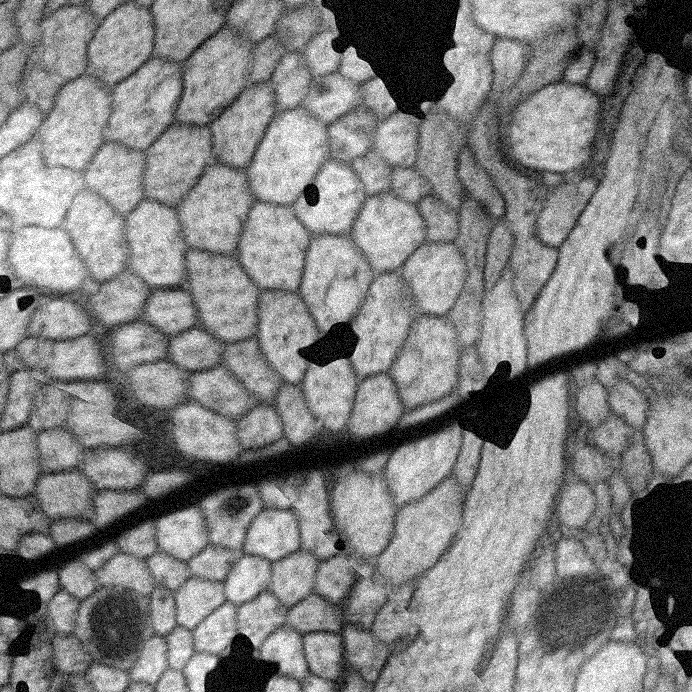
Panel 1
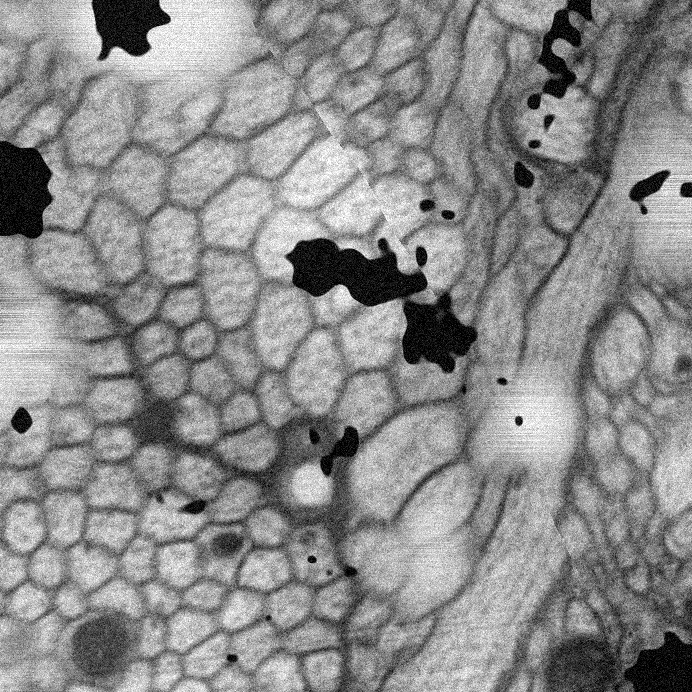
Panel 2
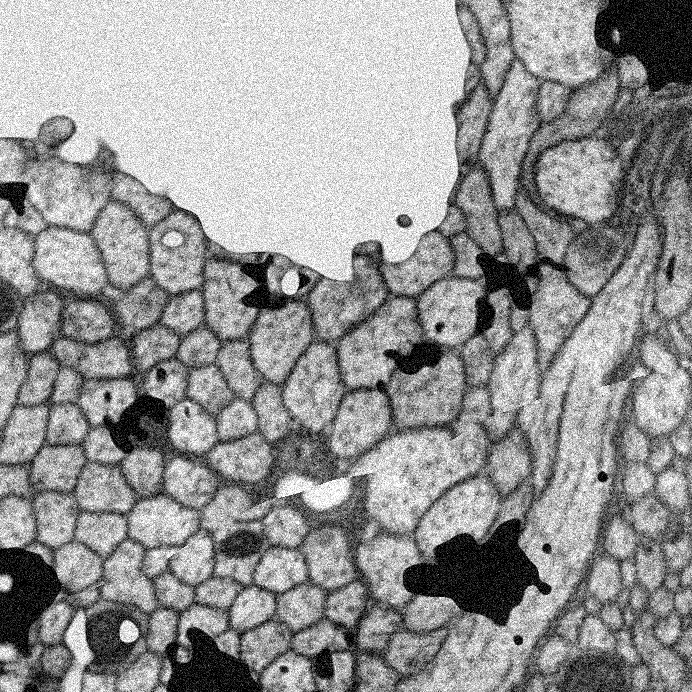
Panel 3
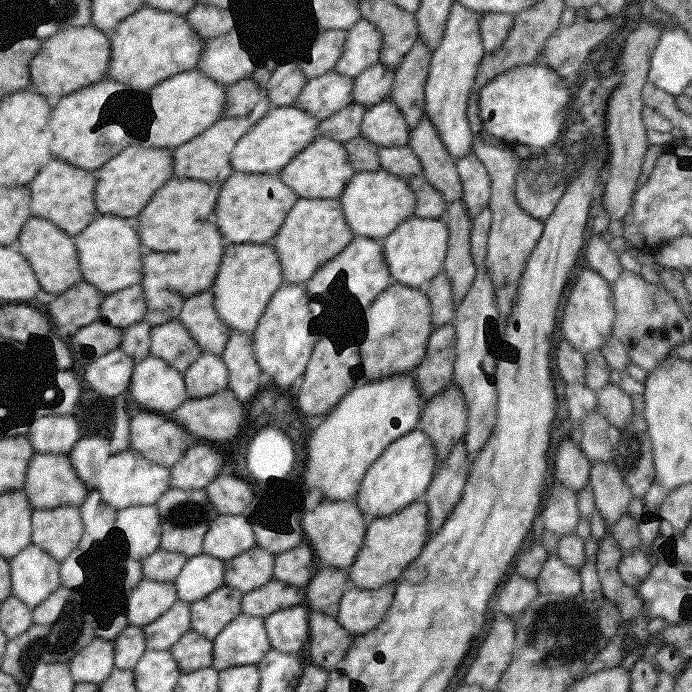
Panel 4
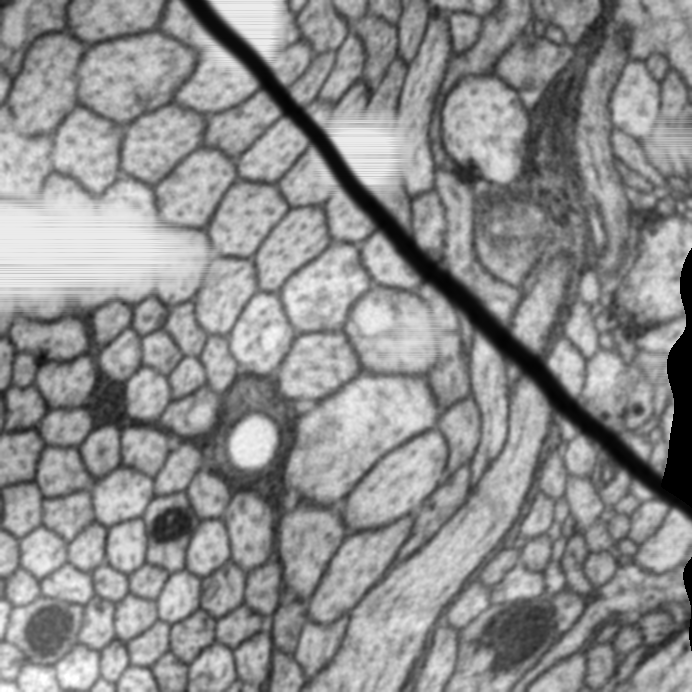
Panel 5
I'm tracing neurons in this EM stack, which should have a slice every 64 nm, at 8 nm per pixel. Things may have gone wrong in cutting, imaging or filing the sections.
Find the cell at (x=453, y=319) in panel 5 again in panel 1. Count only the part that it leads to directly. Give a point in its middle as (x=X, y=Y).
(x=467, y=317)

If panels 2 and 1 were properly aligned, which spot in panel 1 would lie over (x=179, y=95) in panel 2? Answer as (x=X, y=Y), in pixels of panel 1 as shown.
(x=142, y=90)

